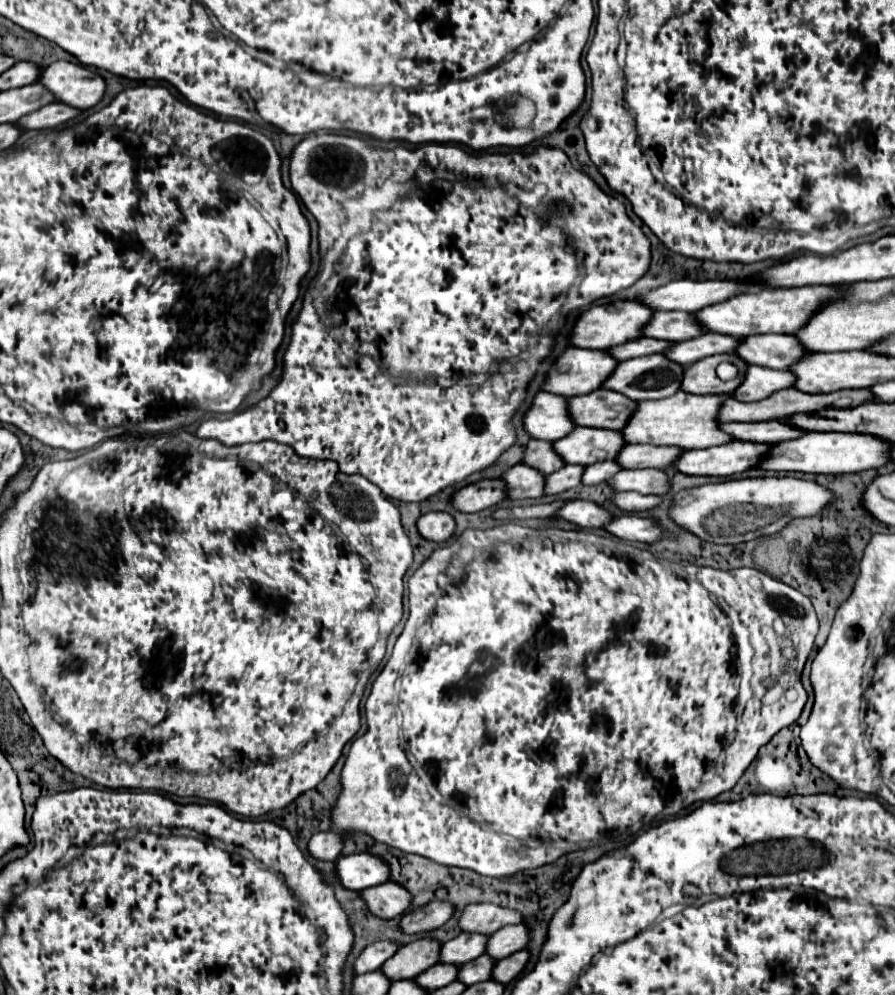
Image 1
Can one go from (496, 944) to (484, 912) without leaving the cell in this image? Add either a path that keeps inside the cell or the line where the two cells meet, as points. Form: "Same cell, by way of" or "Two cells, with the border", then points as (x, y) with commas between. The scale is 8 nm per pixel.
Two cells, with the border (488, 936), (493, 935), (493, 933), (496, 933), (499, 929), (502, 929), (507, 925), (518, 925), (522, 922)

